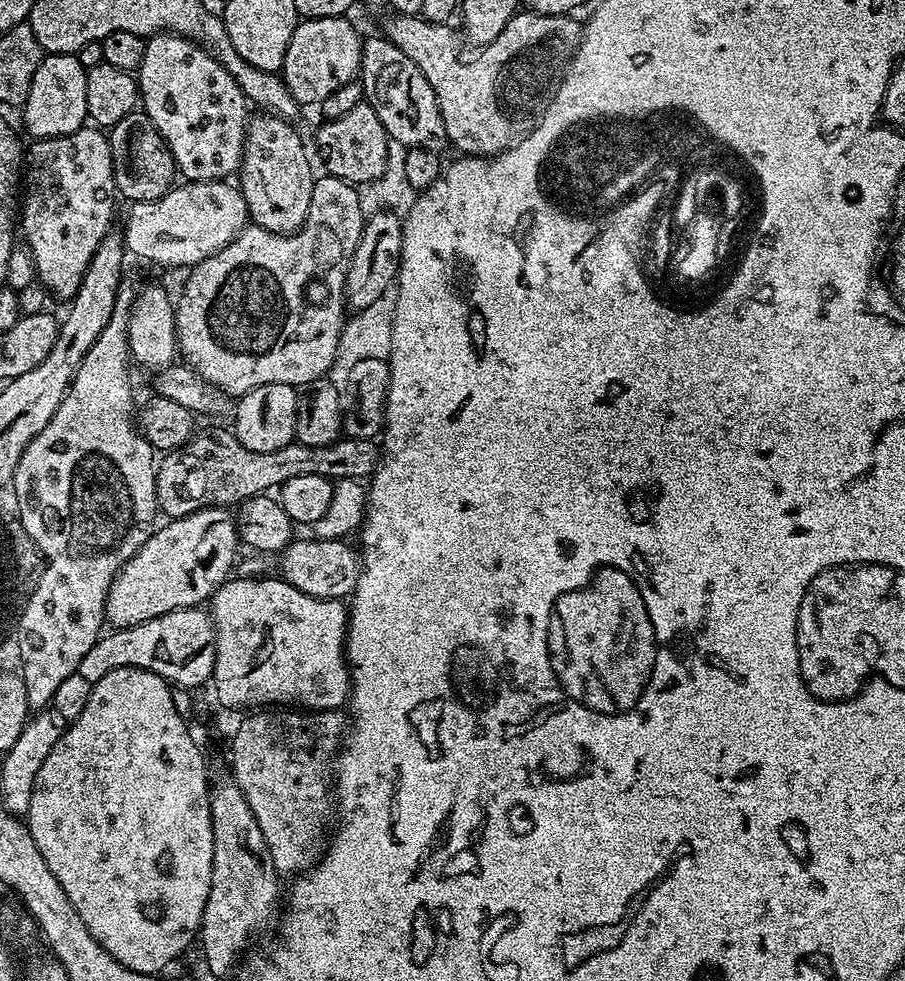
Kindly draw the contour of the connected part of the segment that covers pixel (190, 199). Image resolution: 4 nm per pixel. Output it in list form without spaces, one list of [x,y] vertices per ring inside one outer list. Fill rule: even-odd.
[[[195,180],[183,181],[175,185],[162,198],[150,202],[138,203],[133,201],[129,206],[122,227],[125,249],[140,258],[146,258],[154,264],[168,266],[170,268],[195,267],[213,256],[218,250],[224,249],[234,237],[247,227],[250,217],[246,206],[245,196],[237,185],[228,184],[229,181]]]

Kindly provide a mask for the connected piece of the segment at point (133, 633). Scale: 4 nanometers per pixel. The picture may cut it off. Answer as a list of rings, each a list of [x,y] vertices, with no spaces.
[[[203,607],[179,608],[158,618],[150,618],[150,622],[138,622],[138,626],[117,628],[109,633],[109,636],[108,633],[101,635],[94,646],[90,646],[86,658],[78,662],[78,670],[74,670],[74,674],[70,674],[70,678],[58,686],[57,697],[88,696],[98,678],[106,678],[106,674],[115,668],[141,668],[191,690],[211,681],[216,665],[216,627]]]

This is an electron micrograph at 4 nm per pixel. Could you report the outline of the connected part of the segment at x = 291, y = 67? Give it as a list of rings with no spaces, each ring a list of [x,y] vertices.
[[[344,16],[301,19],[294,30],[294,38],[290,38],[290,46],[286,46],[282,69],[290,94],[294,94],[302,106],[318,106],[342,86],[353,83],[360,75],[361,41],[361,34],[356,33],[355,26]]]

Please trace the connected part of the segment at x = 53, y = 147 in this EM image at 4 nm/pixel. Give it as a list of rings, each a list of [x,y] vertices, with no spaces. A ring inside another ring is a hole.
[[[85,126],[74,134],[65,136],[33,139],[31,143],[22,156],[22,184],[26,192],[28,188],[28,197],[25,200],[23,197],[18,224],[22,229],[23,243],[33,258],[33,266],[36,267],[35,279],[55,299],[57,296],[68,302],[75,296],[97,246],[113,227],[112,211],[116,208],[118,193],[116,183],[112,180],[112,152],[108,148],[107,135],[95,126]]]

